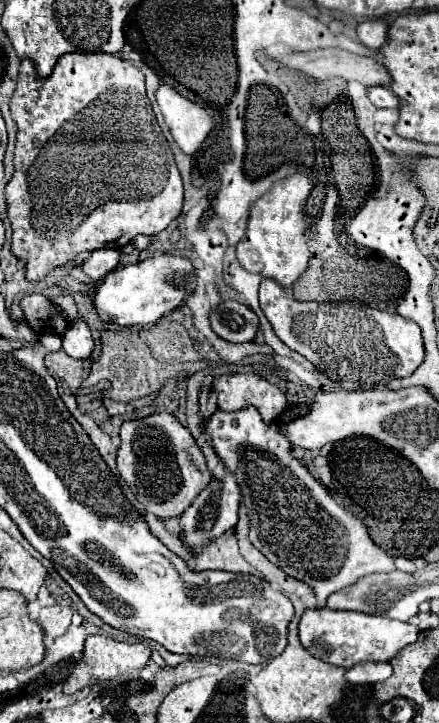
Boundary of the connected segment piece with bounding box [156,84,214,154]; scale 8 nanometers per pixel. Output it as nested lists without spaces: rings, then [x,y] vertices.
[[[160,84],[156,88],[156,100],[180,150],[186,154],[198,152],[214,126],[214,118],[202,106],[180,96],[168,84]]]

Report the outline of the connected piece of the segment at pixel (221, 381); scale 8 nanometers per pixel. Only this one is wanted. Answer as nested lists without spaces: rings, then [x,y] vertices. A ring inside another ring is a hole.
[[[222,374],[214,378],[212,390],[218,396],[218,410],[238,412],[254,406],[266,424],[276,422],[288,408],[286,394],[258,374]]]

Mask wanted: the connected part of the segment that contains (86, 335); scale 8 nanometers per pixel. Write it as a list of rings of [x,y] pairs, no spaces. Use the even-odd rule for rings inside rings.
[[[74,320],[68,326],[68,334],[62,336],[62,348],[68,356],[82,360],[88,358],[94,350],[94,340],[88,326],[82,320]]]

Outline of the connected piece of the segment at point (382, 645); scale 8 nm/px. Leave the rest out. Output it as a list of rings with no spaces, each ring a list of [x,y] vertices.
[[[306,608],[298,624],[298,638],[314,658],[342,668],[352,668],[362,660],[388,662],[398,650],[416,642],[418,634],[420,628],[416,624],[392,620],[386,616],[332,608]]]

